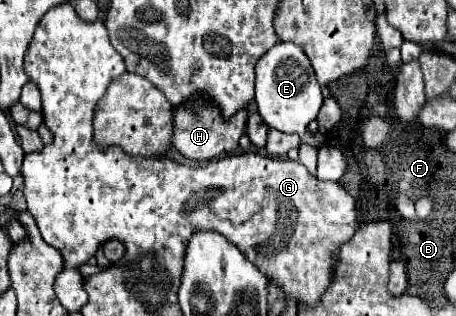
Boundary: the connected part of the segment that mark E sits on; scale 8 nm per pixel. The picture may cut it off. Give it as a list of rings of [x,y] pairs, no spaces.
[[[279,41],[255,65],[255,103],[263,121],[277,131],[307,137],[307,125],[317,117],[323,97],[309,57],[299,45]]]

